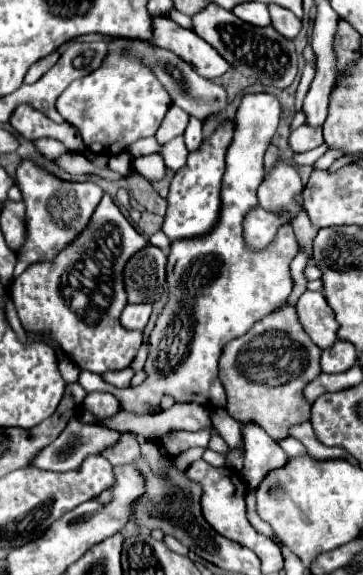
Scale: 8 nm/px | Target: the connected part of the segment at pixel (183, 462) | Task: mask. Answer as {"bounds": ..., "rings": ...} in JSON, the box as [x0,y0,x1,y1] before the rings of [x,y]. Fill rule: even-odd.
{"bounds":[174,447,205,470],"rings":[[[195,447],[195,448],[190,448],[189,450],[181,453],[177,457],[175,457],[174,462],[176,467],[180,470],[186,469],[194,461],[201,459],[204,451],[205,448]]]}

